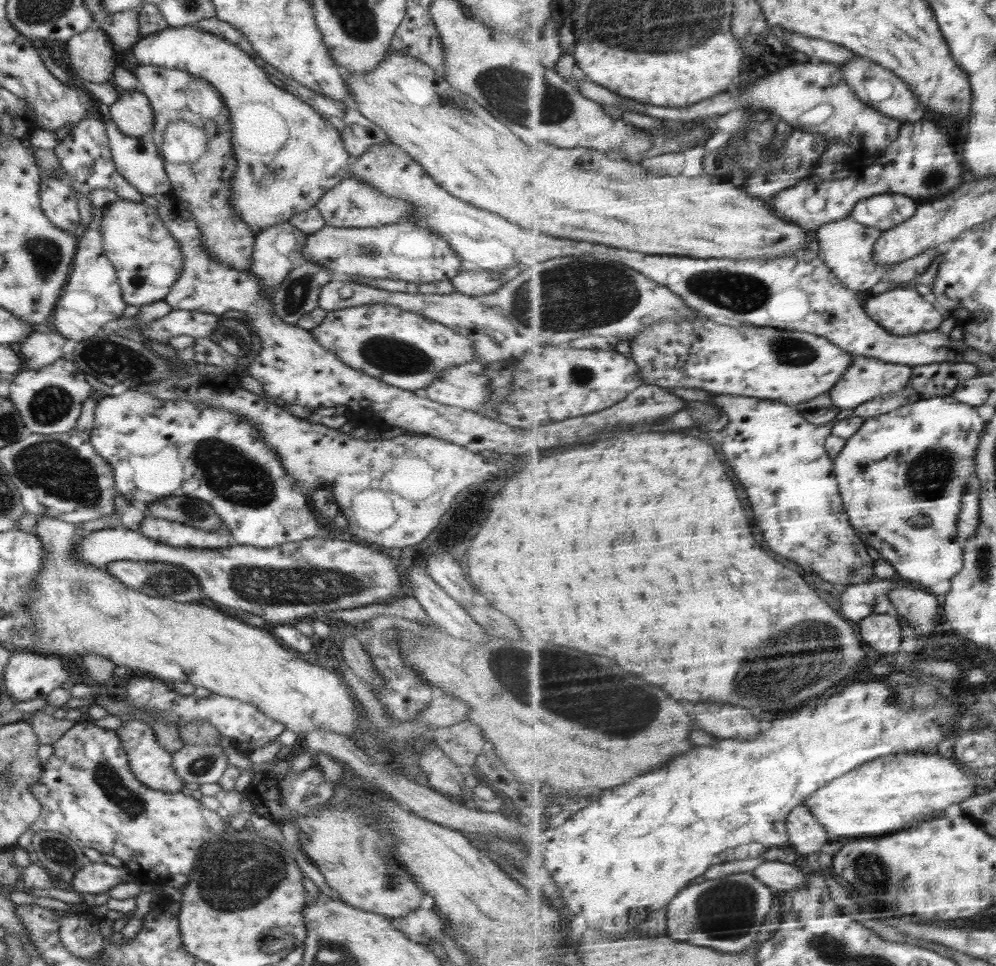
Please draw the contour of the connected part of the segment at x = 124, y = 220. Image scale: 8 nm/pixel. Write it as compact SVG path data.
M118 200L106 206L104 215L100 221L100 234L102 234L102 246L108 260L116 269L117 280L121 286L121 292L126 304L142 306L156 301L164 300L171 289L168 286L154 286L154 280L150 278L150 268L154 264L166 264L180 277L184 269L184 254L170 234L168 226L160 220L154 207L134 201Z

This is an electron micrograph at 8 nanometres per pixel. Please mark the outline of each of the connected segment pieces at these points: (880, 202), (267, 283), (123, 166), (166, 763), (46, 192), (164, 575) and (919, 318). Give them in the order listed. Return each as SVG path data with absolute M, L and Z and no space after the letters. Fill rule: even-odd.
M884 194L856 205L852 217L862 224L892 230L916 215L923 201L902 194Z
M284 221L258 231L254 239L250 271L260 277L262 293L268 293L268 295L273 294L276 285L279 285L286 278L288 272L302 265L302 262L304 262L302 248L306 244L306 236L306 233L293 227L289 221Z
M104 117L104 124L116 172L121 174L143 196L163 196L169 193L171 184L164 168L165 159L153 141L148 137L136 138L120 132L116 124L107 117Z
M126 719L117 728L116 733L120 735L122 746L126 749L130 770L134 772L134 775L138 777L141 783L165 793L182 791L186 782L182 781L182 778L176 773L176 769L172 767L171 754L156 741L156 735L154 735L154 730L150 725L138 719Z
M44 176L39 184L39 202L46 218L60 230L78 234L81 229L76 192L64 180Z
M114 561L104 566L104 571L118 577L126 586L156 598L171 598L176 602L190 603L205 598L200 581L194 573L172 563L154 561Z
M897 287L885 293L872 296L867 304L868 314L884 328L894 334L910 336L920 332L932 332L938 330L947 316L942 314L932 302L928 302L916 288Z

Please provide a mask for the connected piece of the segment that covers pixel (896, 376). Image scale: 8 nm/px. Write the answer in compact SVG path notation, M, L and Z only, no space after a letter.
M855 355L856 361L852 363L852 368L844 375L844 380L840 381L830 392L830 396L835 406L844 409L858 408L865 403L875 401L876 398L888 394L903 393L912 382L912 366L900 366L892 362L876 360L876 358L866 358L866 356Z

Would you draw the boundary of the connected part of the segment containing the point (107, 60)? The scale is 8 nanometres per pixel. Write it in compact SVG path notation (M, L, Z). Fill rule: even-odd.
M96 21L84 32L70 37L66 48L70 55L68 68L73 75L96 84L113 80L118 64L110 41Z

